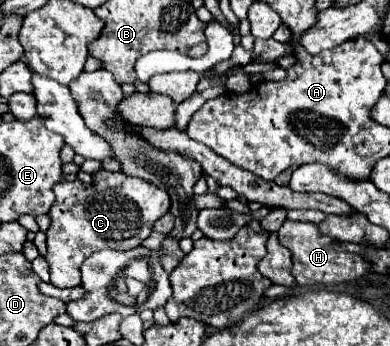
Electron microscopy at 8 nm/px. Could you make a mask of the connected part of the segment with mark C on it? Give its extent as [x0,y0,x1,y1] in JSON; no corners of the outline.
[45,170,169,288]

